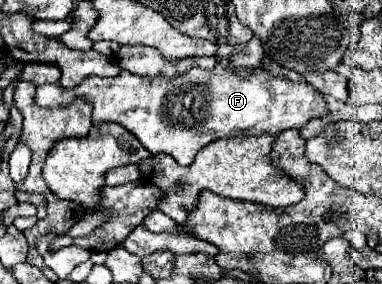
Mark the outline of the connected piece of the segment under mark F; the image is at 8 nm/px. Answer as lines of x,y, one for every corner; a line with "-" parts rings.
226,60
216,64
212,72
192,68
178,78
142,78
122,70
116,78
90,76
70,90
58,84
36,88
36,106
42,108
66,106
76,98
92,104
96,126
116,122
128,128
150,154
170,154
182,166
192,164
196,152
214,140
260,134
276,136
288,128
302,128
310,118
326,116
326,102
314,86
272,76
262,68
244,80
232,68
226,68

